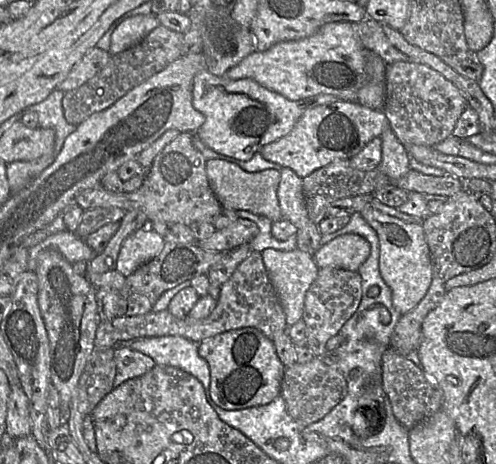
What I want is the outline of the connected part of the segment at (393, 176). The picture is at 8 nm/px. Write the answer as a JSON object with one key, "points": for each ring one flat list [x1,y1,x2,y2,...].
{"points":[[391,128,385,129,379,138,382,141,382,160,379,170,395,183,411,170,411,155]]}

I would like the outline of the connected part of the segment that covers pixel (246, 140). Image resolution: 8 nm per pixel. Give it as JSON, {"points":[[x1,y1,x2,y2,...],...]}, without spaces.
{"points":[[206,68,197,73,193,80,192,105,205,117,204,124,194,133,204,144,219,154,230,156,242,161,249,161,255,153,281,138,289,135,302,115,317,106,340,101,337,97,327,94,311,98,291,101,275,91,264,87,253,79,244,78,230,80,227,77,215,76]]}

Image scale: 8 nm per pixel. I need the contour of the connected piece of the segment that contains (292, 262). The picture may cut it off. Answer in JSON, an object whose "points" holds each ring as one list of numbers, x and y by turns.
{"points":[[268,248,263,250,261,254,269,280,284,310,287,325,291,326,301,320,306,294,316,280,320,269,315,263,314,256,297,248,292,251]]}

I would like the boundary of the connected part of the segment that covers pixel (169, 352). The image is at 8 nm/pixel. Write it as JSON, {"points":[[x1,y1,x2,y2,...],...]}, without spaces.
{"points":[[166,335,141,337,126,345,151,357,156,365,177,367,193,375,208,391,210,369,207,361,198,353,198,342,178,335]]}

